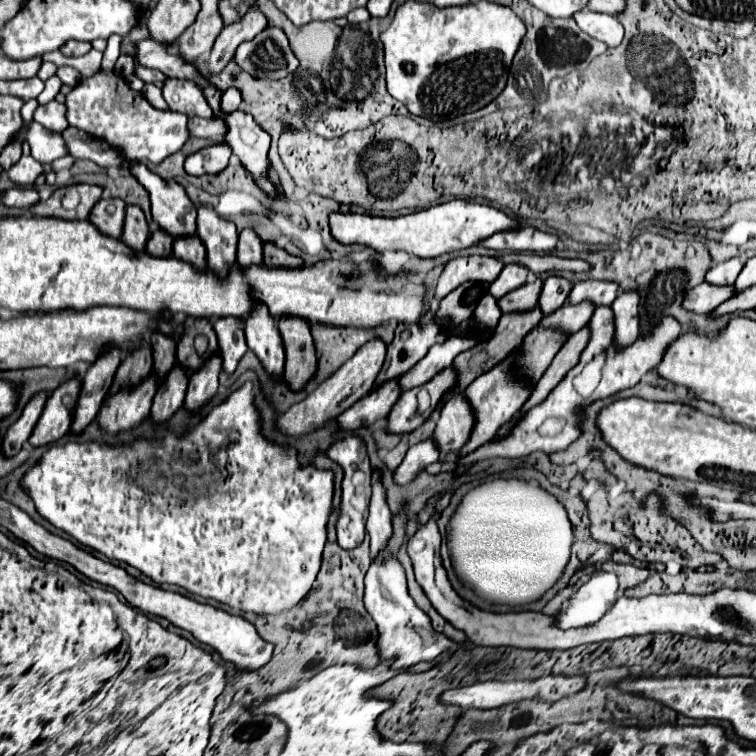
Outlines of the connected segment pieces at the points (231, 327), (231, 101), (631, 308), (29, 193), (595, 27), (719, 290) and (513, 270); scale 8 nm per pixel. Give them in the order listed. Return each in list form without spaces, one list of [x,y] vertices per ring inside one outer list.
[[[218,318],[214,322],[214,330],[220,344],[220,356],[222,356],[222,370],[226,374],[234,374],[238,362],[246,354],[246,338],[240,326],[238,318]]]
[[[228,88],[228,90],[222,94],[220,110],[222,110],[224,114],[230,114],[230,112],[234,112],[234,110],[238,110],[238,108],[240,108],[240,102],[242,102],[240,92],[238,92],[236,88]]]
[[[636,290],[622,292],[614,302],[616,316],[616,346],[632,344],[640,334],[640,294]]]
[[[12,188],[12,190],[6,190],[2,194],[2,204],[8,206],[8,208],[12,208],[12,206],[30,208],[38,200],[40,200],[40,196],[38,196],[38,192],[34,188]]]
[[[582,10],[574,18],[586,34],[590,34],[592,38],[596,38],[600,42],[606,42],[610,48],[618,46],[624,38],[624,28],[614,16],[604,16],[600,12]]]
[[[700,284],[696,288],[692,288],[692,292],[688,292],[688,296],[684,298],[684,308],[696,312],[696,314],[702,314],[702,312],[712,312],[716,310],[722,302],[726,302],[728,298],[732,298],[736,292],[734,292],[734,286],[728,284],[728,286],[714,286],[714,284]]]
[[[506,264],[500,276],[490,284],[490,294],[496,298],[506,296],[508,292],[520,288],[528,280],[528,274],[530,270],[522,264]]]

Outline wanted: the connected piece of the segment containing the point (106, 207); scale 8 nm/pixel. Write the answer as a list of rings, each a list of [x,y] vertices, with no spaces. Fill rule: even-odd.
[[[102,198],[96,202],[96,206],[90,210],[88,220],[106,236],[120,238],[122,236],[122,226],[124,226],[124,212],[126,212],[126,202],[120,198]]]

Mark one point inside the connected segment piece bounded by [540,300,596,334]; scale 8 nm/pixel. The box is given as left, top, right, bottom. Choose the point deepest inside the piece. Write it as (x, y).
(570, 317)

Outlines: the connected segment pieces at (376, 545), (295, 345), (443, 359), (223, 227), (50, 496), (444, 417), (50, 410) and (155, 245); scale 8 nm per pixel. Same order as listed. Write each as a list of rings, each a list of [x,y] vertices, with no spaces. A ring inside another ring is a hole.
[[[372,474],[372,500],[370,500],[370,516],[366,522],[366,530],[370,536],[370,558],[378,560],[380,552],[388,546],[394,528],[392,528],[392,512],[386,506],[384,488],[378,480],[378,474]]]
[[[280,318],[280,336],[286,350],[284,380],[292,392],[300,392],[316,374],[316,350],[310,326],[300,318]]]
[[[454,336],[452,340],[444,340],[442,344],[434,344],[428,350],[428,356],[424,356],[424,360],[420,360],[420,364],[412,368],[412,372],[400,376],[398,386],[402,390],[410,390],[430,382],[438,372],[450,368],[456,356],[466,348],[472,348],[472,344],[476,344],[476,340],[460,340],[458,336]]]
[[[212,206],[198,208],[198,228],[202,244],[206,246],[206,264],[218,276],[226,276],[226,270],[236,262],[238,232],[234,222],[224,220]]]
[[[237,390],[237,391],[235,391],[235,392],[233,392],[233,393],[232,393],[232,394],[231,394],[231,395],[230,395],[230,396],[229,396],[229,397],[228,397],[228,398],[227,398],[227,400],[226,400],[226,401],[225,401],[225,403],[224,403],[224,402],[223,402],[223,403],[221,403],[221,404],[220,404],[220,405],[218,405],[218,406],[216,406],[216,407],[215,407],[215,408],[214,408],[214,409],[213,409],[213,410],[212,410],[212,411],[211,411],[211,412],[210,412],[210,413],[209,413],[209,414],[208,414],[208,415],[207,415],[207,416],[206,416],[206,417],[205,417],[205,418],[203,418],[203,419],[202,419],[202,420],[201,420],[201,421],[200,421],[200,422],[199,422],[199,423],[198,423],[198,424],[197,424],[197,425],[196,425],[196,426],[195,426],[195,427],[194,427],[194,429],[193,429],[193,430],[192,430],[192,431],[191,431],[191,432],[189,432],[189,433],[188,433],[188,434],[186,434],[186,435],[185,435],[185,436],[182,436],[182,437],[180,437],[180,438],[178,438],[178,437],[176,437],[176,436],[175,436],[175,435],[172,435],[172,434],[171,434],[171,433],[170,433],[170,434],[167,434],[167,435],[166,435],[166,437],[165,437],[165,439],[164,439],[164,440],[163,440],[163,441],[162,441],[162,442],[159,442],[159,444],[156,444],[156,443],[154,443],[154,440],[155,440],[155,439],[154,439],[154,438],[153,438],[153,439],[151,439],[151,440],[148,440],[148,439],[145,439],[145,438],[141,438],[141,439],[137,439],[137,440],[135,440],[135,441],[134,441],[134,442],[132,442],[132,443],[130,443],[130,444],[128,444],[128,445],[121,445],[121,446],[110,446],[110,445],[107,445],[107,444],[99,444],[99,443],[97,443],[97,442],[94,442],[94,441],[90,441],[90,442],[85,442],[85,443],[77,443],[77,442],[73,442],[73,441],[70,441],[70,442],[68,442],[68,443],[66,443],[66,444],[65,444],[65,445],[64,445],[64,446],[53,446],[53,447],[52,447],[52,448],[50,448],[50,450],[48,450],[48,452],[46,452],[46,454],[44,454],[44,458],[42,458],[42,462],[40,462],[40,464],[38,464],[38,466],[36,466],[36,468],[32,468],[32,470],[30,470],[30,472],[28,472],[28,474],[26,474],[26,476],[24,476],[24,488],[26,488],[26,490],[28,490],[28,492],[30,492],[30,498],[32,498],[32,500],[34,500],[34,504],[36,504],[36,510],[38,510],[38,512],[40,512],[40,514],[42,514],[42,516],[44,516],[44,518],[46,518],[46,520],[48,520],[48,522],[50,522],[50,524],[54,524],[54,526],[56,526],[56,528],[60,528],[60,530],[64,530],[64,532],[66,532],[66,534],[70,534],[70,536],[72,536],[72,538],[74,538],[74,540],[78,540],[78,542],[80,542],[80,544],[84,544],[84,546],[88,546],[88,548],[94,548],[94,550],[98,550],[98,552],[102,552],[102,554],[104,554],[104,556],[106,556],[106,558],[110,558],[110,560],[124,560],[124,562],[126,562],[126,564],[130,564],[130,566],[134,566],[134,568],[136,568],[136,570],[140,570],[140,572],[142,572],[142,574],[146,574],[146,576],[148,576],[148,578],[150,578],[150,580],[152,580],[152,582],[156,582],[156,584],[176,584],[176,586],[182,586],[182,588],[186,588],[186,590],[188,590],[188,592],[192,592],[192,594],[198,594],[198,596],[202,596],[202,598],[212,598],[212,600],[216,600],[216,602],[222,602],[222,604],[228,604],[228,606],[232,606],[232,608],[238,608],[238,610],[246,610],[246,612],[256,612],[256,614],[278,614],[278,612],[284,612],[284,610],[288,610],[288,608],[292,608],[292,606],[296,606],[296,604],[298,604],[298,602],[300,602],[300,600],[302,600],[302,598],[304,598],[304,596],[306,596],[306,594],[308,594],[308,592],[310,592],[310,588],[312,588],[312,584],[314,584],[314,580],[316,580],[316,576],[318,576],[318,572],[320,572],[320,562],[322,562],[322,550],[324,550],[324,544],[326,544],[326,540],[328,540],[328,538],[326,538],[326,524],[328,524],[328,516],[330,516],[330,508],[332,508],[332,496],[334,496],[334,482],[332,482],[332,472],[328,472],[328,470],[316,470],[316,468],[314,468],[314,466],[306,466],[306,468],[300,468],[300,464],[298,464],[298,458],[296,458],[296,452],[294,452],[294,450],[284,450],[284,448],[278,448],[278,446],[274,446],[274,444],[272,444],[272,442],[268,442],[268,440],[266,440],[266,438],[264,438],[264,436],[262,436],[262,434],[260,434],[260,424],[258,424],[258,412],[256,412],[256,408],[254,408],[254,403],[253,403],[253,399],[254,399],[254,398],[253,398],[253,395],[252,395],[252,396],[250,396],[250,394],[246,394],[246,392],[238,392],[238,390]],[[180,456],[188,456],[188,464],[192,464],[192,456],[194,456],[194,460],[196,460],[196,462],[198,462],[198,466],[199,466],[199,467],[200,467],[200,468],[201,468],[201,473],[200,473],[200,474],[198,474],[198,475],[193,475],[193,476],[190,476],[190,477],[187,477],[187,478],[186,478],[186,477],[184,477],[184,476],[183,476],[183,475],[181,475],[181,474],[180,474],[180,473],[177,473],[177,472],[180,472],[180,468],[176,468],[176,460],[180,460]],[[152,460],[153,460],[153,484],[154,484],[154,486],[152,486],[152,488],[150,488],[150,490],[146,490],[146,488],[147,488],[147,486],[144,486],[144,485],[143,485],[143,484],[145,484],[145,483],[146,483],[146,482],[144,482],[144,481],[148,481],[148,479],[144,479],[144,478],[142,478],[142,477],[140,477],[140,478],[138,478],[138,476],[139,476],[139,475],[140,475],[140,474],[141,474],[141,473],[142,473],[142,472],[141,472],[141,470],[139,470],[139,469],[138,469],[138,466],[139,466],[139,464],[142,464],[142,462],[147,462],[147,464],[146,464],[146,466],[145,466],[145,467],[144,467],[144,468],[145,468],[145,469],[147,469],[147,470],[149,470],[149,469],[151,469],[151,466],[152,466]]]
[[[454,394],[446,400],[434,432],[434,442],[440,456],[446,456],[448,452],[458,452],[468,442],[470,432],[472,408],[468,408],[464,394]]]
[[[72,378],[54,390],[54,394],[48,398],[44,412],[28,440],[30,446],[34,446],[34,448],[46,446],[46,444],[62,438],[70,430],[72,412],[76,408],[78,394],[80,394],[78,378]]]
[[[154,230],[146,242],[146,252],[150,256],[172,256],[172,236],[164,230]]]

